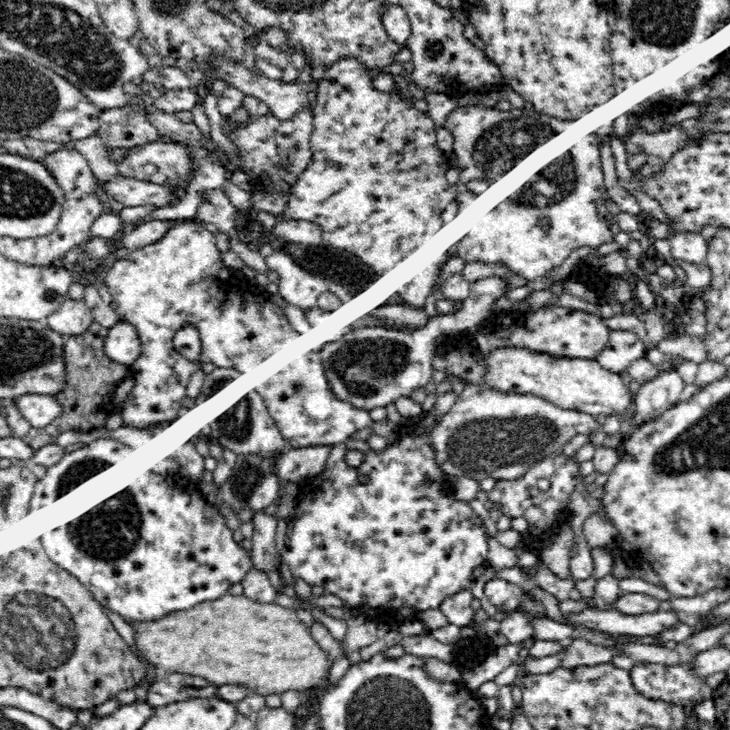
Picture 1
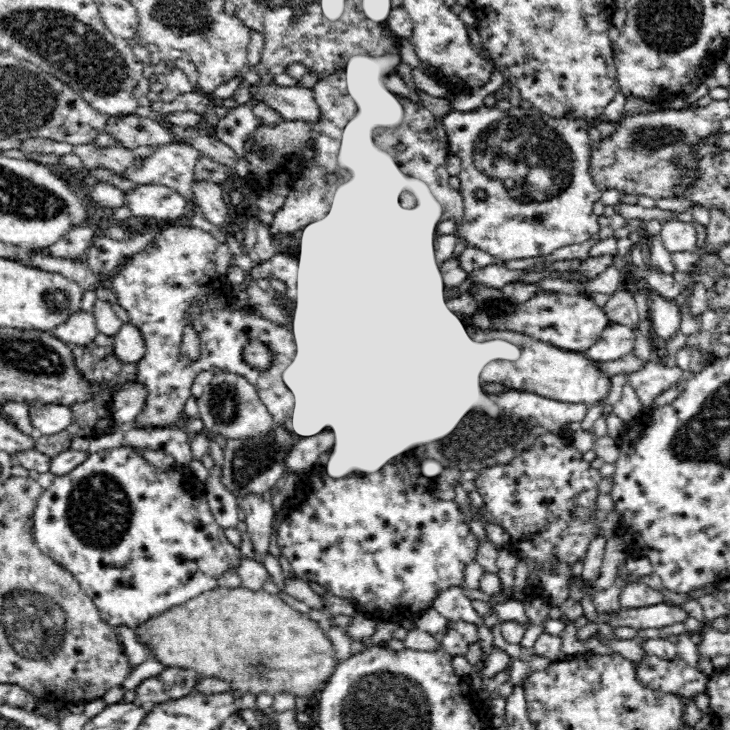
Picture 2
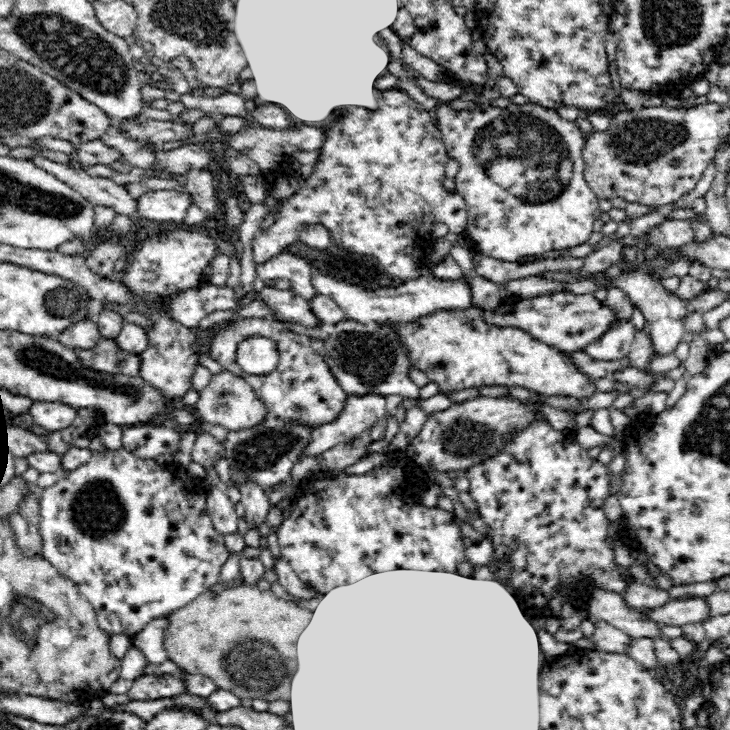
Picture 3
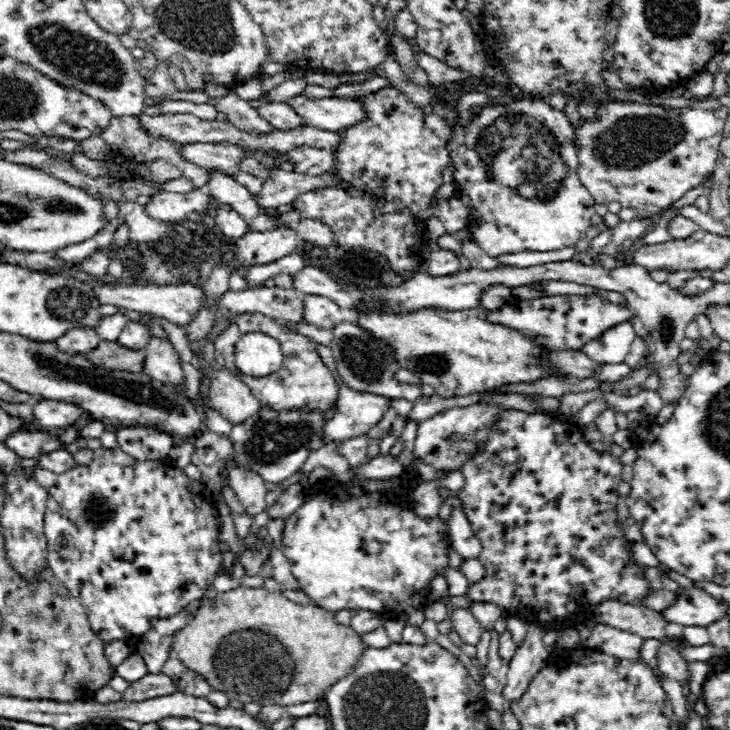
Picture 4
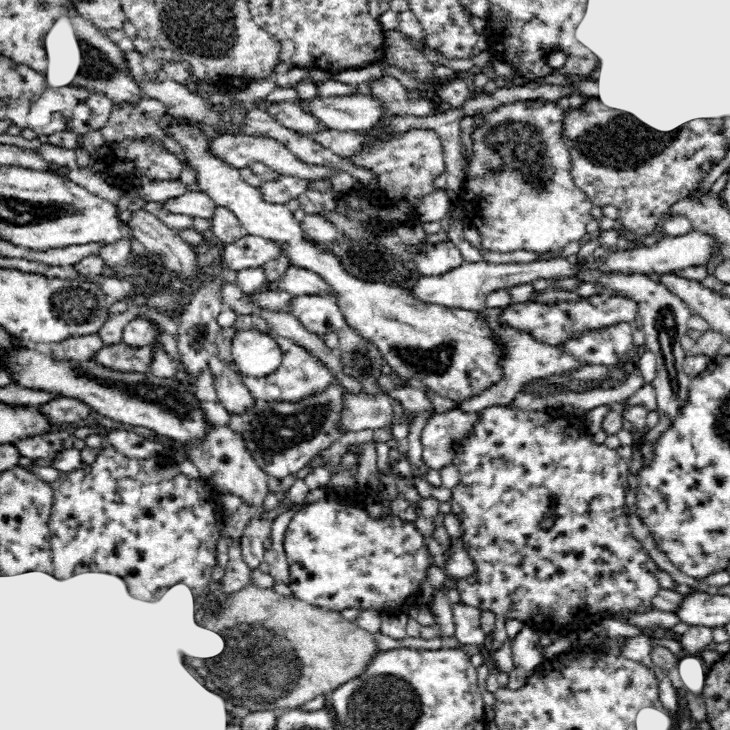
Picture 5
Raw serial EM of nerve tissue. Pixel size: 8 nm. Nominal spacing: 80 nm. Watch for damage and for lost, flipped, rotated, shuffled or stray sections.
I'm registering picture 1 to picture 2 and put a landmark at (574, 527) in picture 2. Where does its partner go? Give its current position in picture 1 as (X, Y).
(578, 532)

